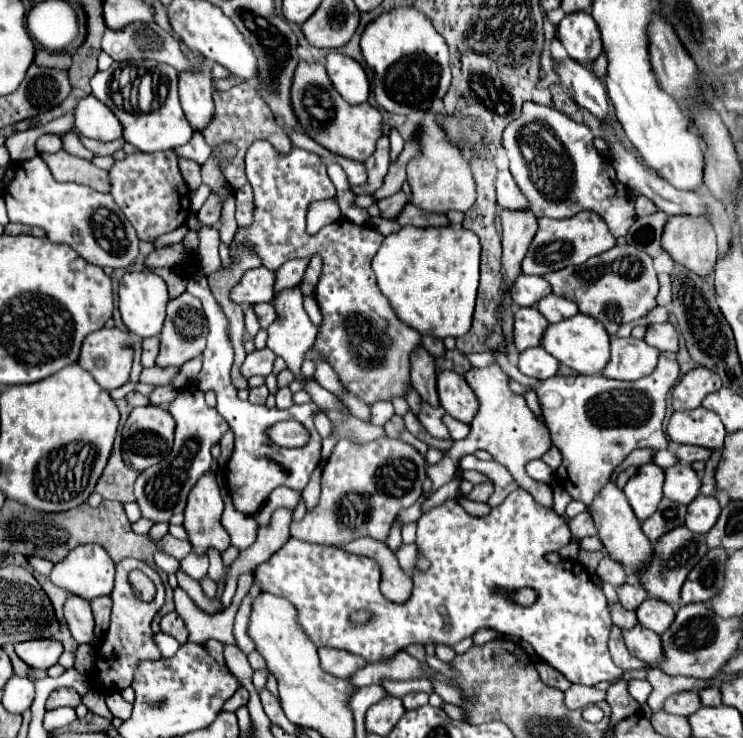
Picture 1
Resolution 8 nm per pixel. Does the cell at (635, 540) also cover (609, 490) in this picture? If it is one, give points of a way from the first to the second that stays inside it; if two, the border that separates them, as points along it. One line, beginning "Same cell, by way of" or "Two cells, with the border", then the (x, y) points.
Same cell, by way of (613, 519)

